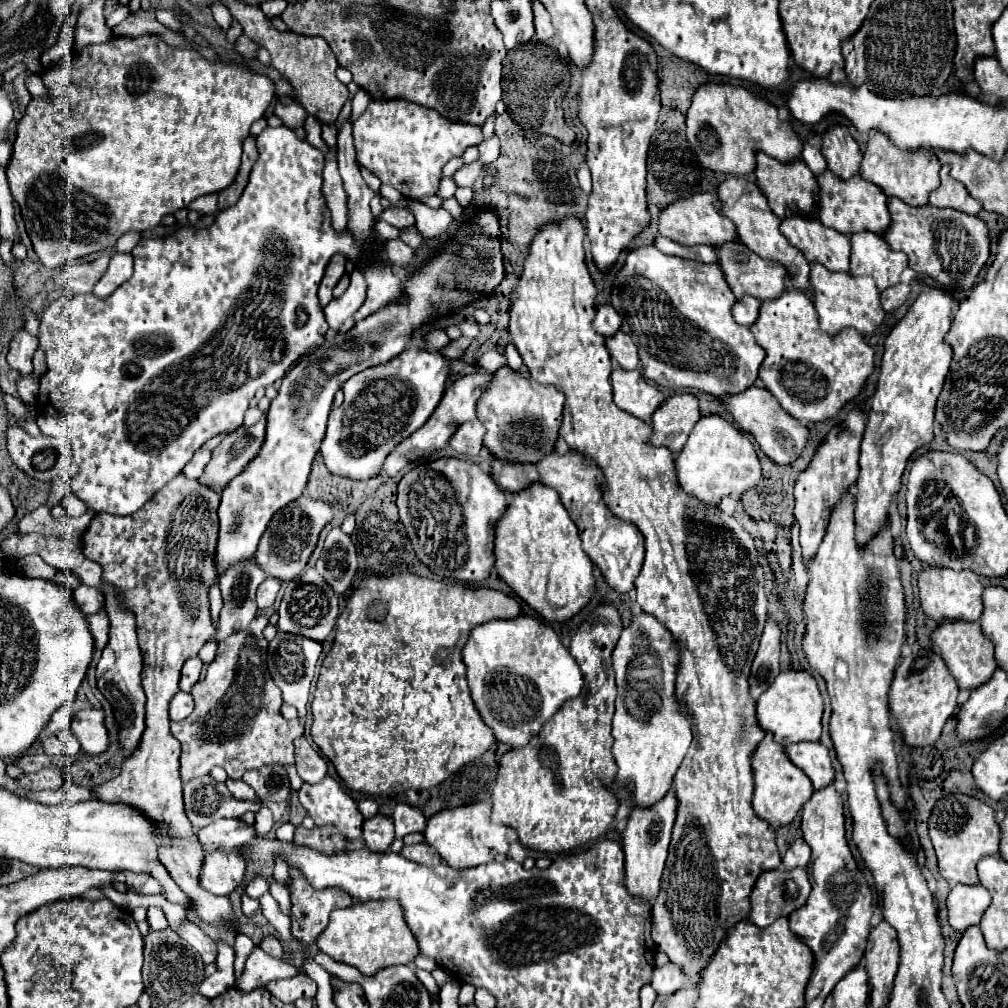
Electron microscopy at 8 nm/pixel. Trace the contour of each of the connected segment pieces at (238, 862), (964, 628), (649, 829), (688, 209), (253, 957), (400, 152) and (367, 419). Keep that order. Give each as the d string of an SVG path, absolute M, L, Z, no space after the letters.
M217 851L203 859L199 881L201 887L213 895L229 895L235 887L241 885L243 875L245 863L235 851Z
M941 623L933 633L933 645L939 649L943 661L949 671L955 675L959 689L975 689L991 679L997 669L997 661L993 657L993 643L983 635L979 623Z
M671 787L659 803L647 809L635 807L627 817L627 825L623 829L621 845L625 855L625 885L633 895L647 897L651 899L651 903L655 901L659 891L659 881L665 867L675 817L677 817L677 795L675 795L675 789Z
M697 193L689 199L679 199L675 203L671 203L669 207L665 207L661 211L661 221L659 221L659 229L661 235L673 239L675 243L681 245L713 245L719 247L723 243L735 241L737 239L737 231L731 219L727 219L717 207L715 207L715 199L711 193Z
M257 945L253 949L253 953L249 955L243 975L235 981L235 987L239 991L253 991L257 987L267 985L273 979L285 979L285 977L295 977L299 973L299 969L295 969L293 965L281 961L281 959L271 959L265 951Z
M373 99L365 109L365 113L353 121L353 137L355 137L357 161L363 167L367 167L373 175L377 175L381 183L389 183L395 189L399 189L401 195L413 195L413 197L435 195L441 181L443 165L453 157L461 157L467 147L479 145L483 141L483 133L479 125L449 121L447 117L439 115L435 109L409 103L405 99L383 99L383 101Z
M407 347L401 355L397 355L389 363L365 369L347 379L343 385L345 401L341 407L329 413L327 433L321 443L321 455L327 469L335 475L343 475L349 479L375 477L379 467L383 465L383 459L393 451L393 447L399 445L403 439L407 439L411 433L415 433L419 427L423 427L425 421L431 417L431 413L435 411L445 393L447 379L449 379L449 365L445 357L439 351L431 353L419 347Z

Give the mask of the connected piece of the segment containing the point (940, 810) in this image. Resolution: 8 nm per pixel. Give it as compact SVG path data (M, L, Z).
M955 793L939 799L929 817L929 835L939 859L939 873L949 883L975 885L977 861L985 855L999 853L999 825L995 821L995 811L977 797Z

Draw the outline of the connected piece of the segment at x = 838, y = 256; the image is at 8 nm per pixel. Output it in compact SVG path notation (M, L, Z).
M787 215L781 221L781 233L805 255L807 263L821 263L829 271L849 271L851 239L821 225L819 219Z

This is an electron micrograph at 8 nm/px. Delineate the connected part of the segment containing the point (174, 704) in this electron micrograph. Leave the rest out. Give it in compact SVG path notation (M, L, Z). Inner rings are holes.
M179 691L173 699L171 699L171 721L183 721L185 717L189 717L193 711L193 699L191 693L183 693Z

